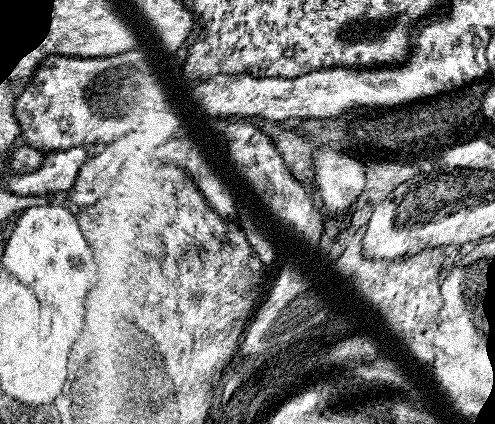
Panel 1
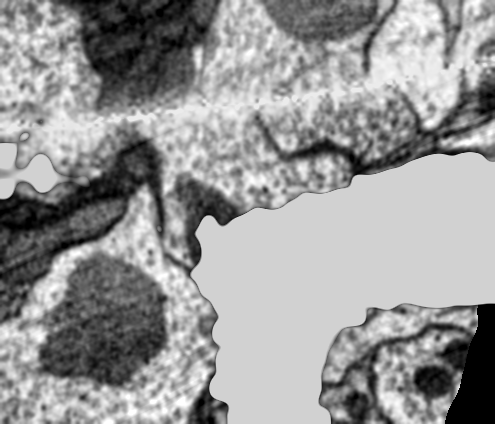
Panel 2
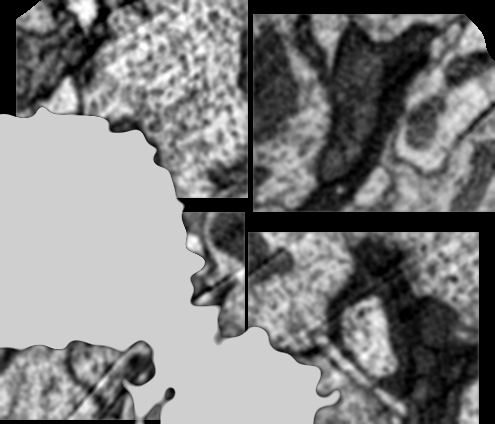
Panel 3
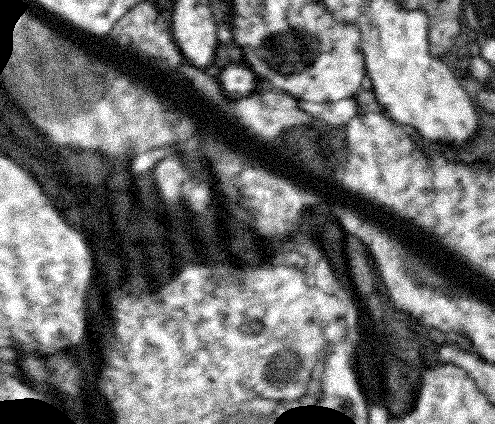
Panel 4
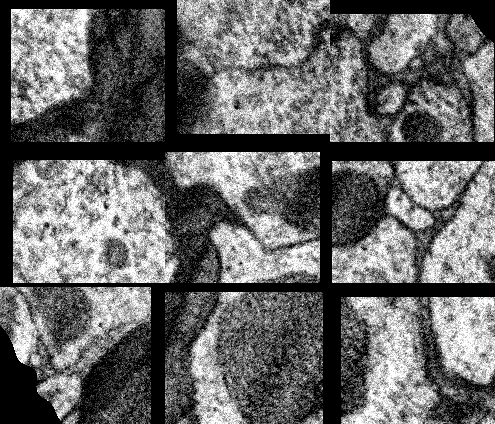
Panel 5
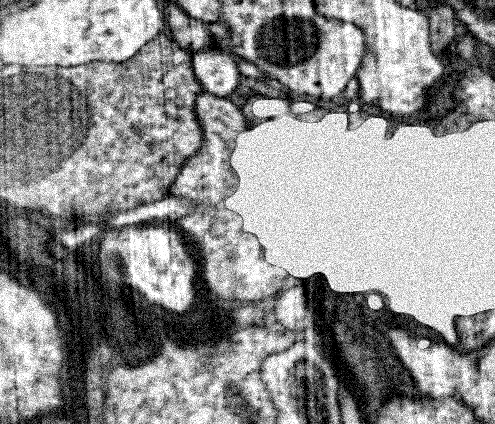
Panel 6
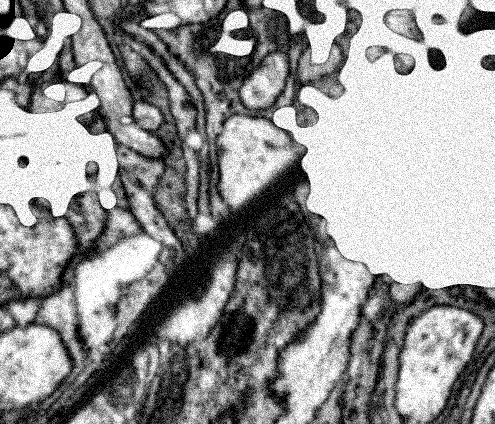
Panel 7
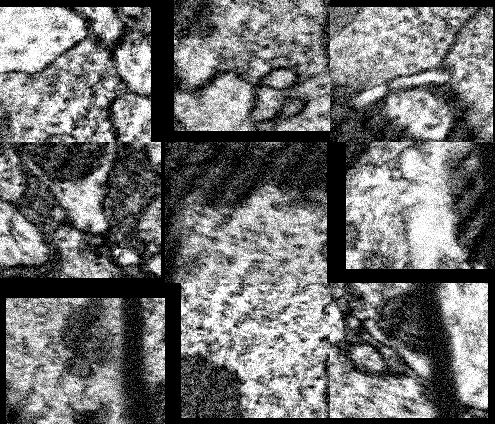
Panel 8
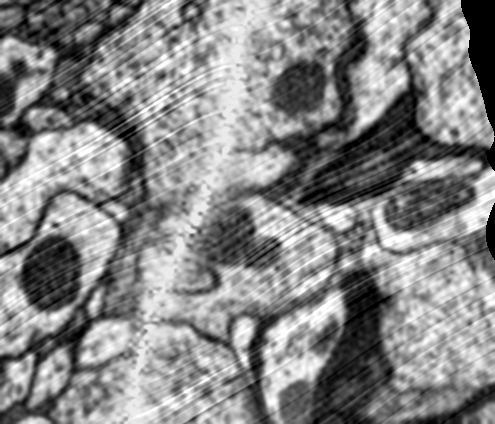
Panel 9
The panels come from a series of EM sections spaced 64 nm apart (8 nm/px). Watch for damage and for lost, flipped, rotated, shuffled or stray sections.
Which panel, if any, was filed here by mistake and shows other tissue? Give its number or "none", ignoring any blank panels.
7

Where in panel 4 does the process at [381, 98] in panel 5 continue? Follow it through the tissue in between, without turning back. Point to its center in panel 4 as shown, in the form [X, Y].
[238, 79]

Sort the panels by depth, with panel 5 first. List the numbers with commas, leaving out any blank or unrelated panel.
5, 2, 4, 8, 3, 6, 9, 1

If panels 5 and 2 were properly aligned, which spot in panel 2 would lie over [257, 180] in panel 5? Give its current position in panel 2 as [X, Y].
[200, 179]

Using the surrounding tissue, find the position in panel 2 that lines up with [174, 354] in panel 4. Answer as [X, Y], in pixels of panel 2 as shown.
[20, 46]

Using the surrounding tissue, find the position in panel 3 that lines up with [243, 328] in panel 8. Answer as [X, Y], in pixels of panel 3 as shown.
[199, 57]

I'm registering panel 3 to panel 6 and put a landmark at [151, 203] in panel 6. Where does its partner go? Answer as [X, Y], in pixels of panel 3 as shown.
[327, 361]

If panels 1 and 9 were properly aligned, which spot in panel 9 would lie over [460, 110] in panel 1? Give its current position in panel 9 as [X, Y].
[388, 137]

